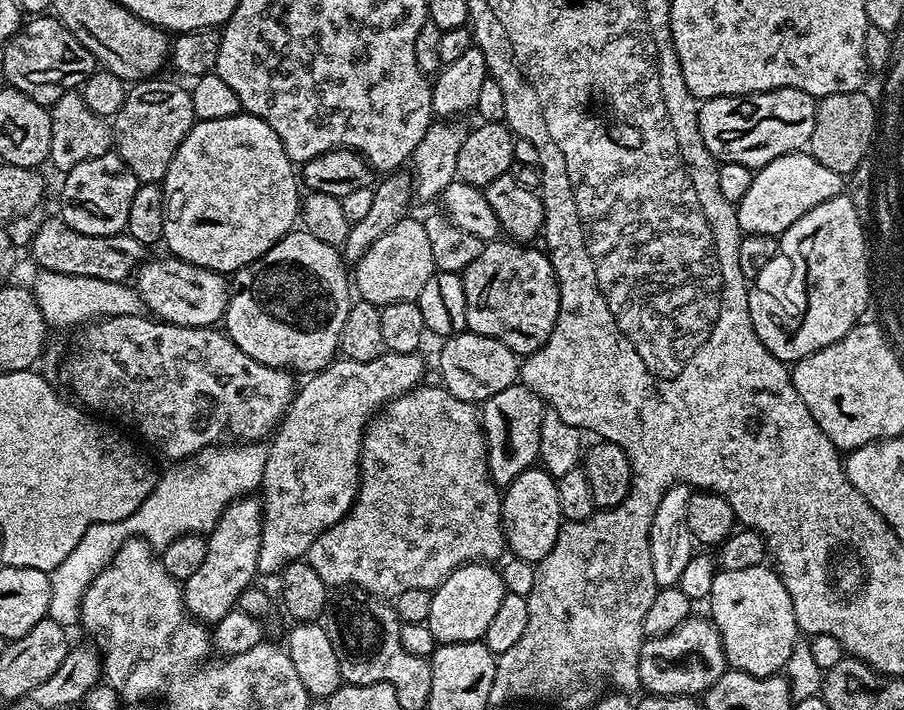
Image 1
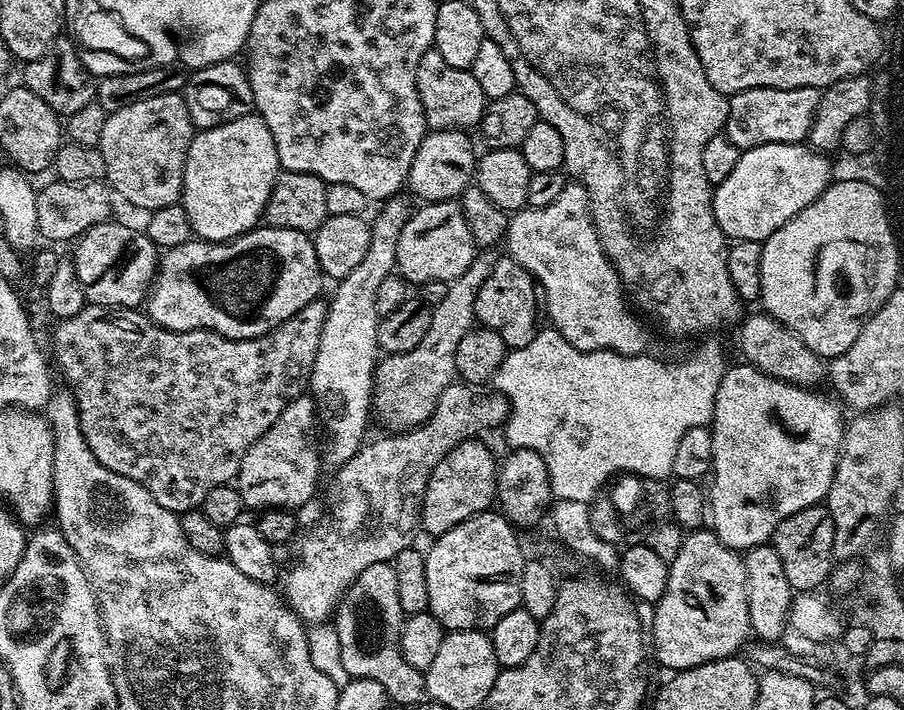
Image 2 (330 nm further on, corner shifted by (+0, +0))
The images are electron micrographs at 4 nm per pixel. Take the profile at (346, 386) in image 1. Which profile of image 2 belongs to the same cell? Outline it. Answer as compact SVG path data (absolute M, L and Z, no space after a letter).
M492 250L477 251L476 256L458 274L458 278L450 281L442 302L438 302L432 310L430 330L426 330L426 338L414 346L414 350L403 354L388 354L377 363L374 377L372 407L375 415L384 419L389 433L407 432L410 428L418 428L432 416L436 399L457 379L454 354L458 354L458 342L466 338L466 334L477 323L474 310L474 298L478 298L478 290L482 290L482 282L494 270L498 256Z

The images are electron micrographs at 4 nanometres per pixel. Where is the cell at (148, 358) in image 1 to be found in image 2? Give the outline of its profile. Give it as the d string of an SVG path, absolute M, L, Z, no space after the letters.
M317 298L310 301L302 310L298 310L288 320L264 336L256 336L253 340L231 340L225 336L219 336L216 332L205 332L203 328L190 330L189 332L175 332L166 330L162 326L152 323L143 311L135 308L103 308L100 304L85 303L74 318L66 318L55 326L56 333L52 336L52 348L56 351L56 364L64 375L63 383L71 392L74 402L78 406L78 422L82 426L82 434L98 462L106 466L114 474L122 474L122 478L130 478L138 482L166 510L177 514L199 509L200 503L214 490L214 486L222 486L235 481L240 473L242 458L278 422L278 414L286 410L286 406L294 398L302 395L308 388L308 379L314 370L314 358L318 358L318 342L322 342L322 326L326 322L328 305L323 299Z

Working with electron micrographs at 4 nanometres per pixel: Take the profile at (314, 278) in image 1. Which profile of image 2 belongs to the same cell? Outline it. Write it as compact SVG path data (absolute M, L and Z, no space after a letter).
M257 226L252 231L247 232L246 235L239 236L236 240L226 240L222 244L213 244L199 238L187 240L182 246L167 249L159 257L156 278L152 282L146 301L146 315L152 323L162 326L166 330L189 332L203 328L205 332L216 332L219 336L225 336L231 340L253 340L256 336L264 336L268 332L273 332L281 322L290 319L298 310L302 310L302 306L306 306L310 301L317 299L321 295L320 287L326 284L325 277L320 271L318 254L314 250L312 241L313 237L309 233L267 226Z

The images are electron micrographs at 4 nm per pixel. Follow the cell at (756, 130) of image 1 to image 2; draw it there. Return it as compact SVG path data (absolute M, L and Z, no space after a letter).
M751 88L745 92L731 93L728 102L728 117L724 123L723 135L730 138L730 142L734 142L734 146L738 146L742 150L757 148L763 144L798 144L808 139L808 131L814 122L814 114L818 110L818 102L820 101L821 89L818 88Z

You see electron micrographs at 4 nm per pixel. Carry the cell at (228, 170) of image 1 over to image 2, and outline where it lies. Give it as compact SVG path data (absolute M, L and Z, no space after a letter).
M258 114L197 131L186 154L182 197L193 237L222 244L252 231L261 223L270 190L281 171L274 134Z

